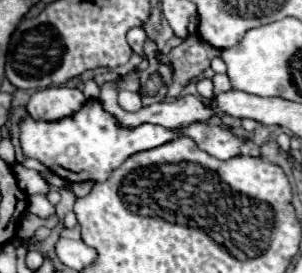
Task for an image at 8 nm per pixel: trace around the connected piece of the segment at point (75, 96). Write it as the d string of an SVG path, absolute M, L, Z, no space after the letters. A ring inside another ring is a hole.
M51 86L47 90L39 90L29 100L27 112L35 120L59 120L71 116L85 102L85 96L79 88L67 86Z

